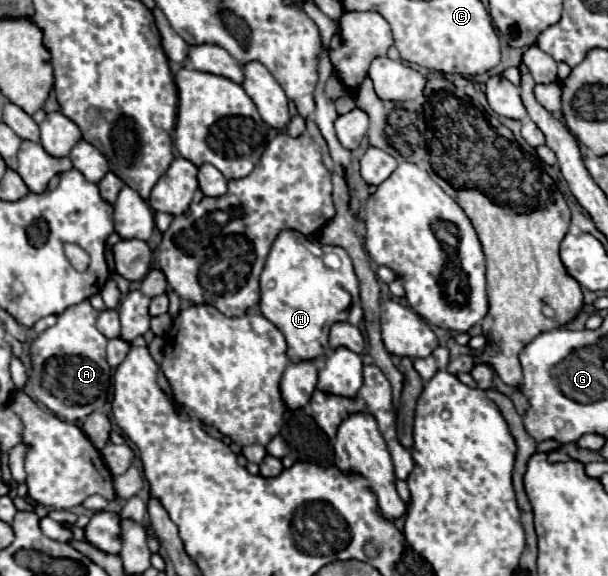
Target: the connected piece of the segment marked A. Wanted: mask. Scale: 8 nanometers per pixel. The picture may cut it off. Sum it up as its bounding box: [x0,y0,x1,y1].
[29,300,111,422]

